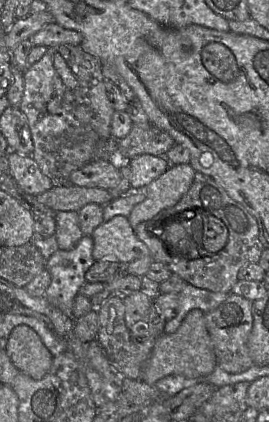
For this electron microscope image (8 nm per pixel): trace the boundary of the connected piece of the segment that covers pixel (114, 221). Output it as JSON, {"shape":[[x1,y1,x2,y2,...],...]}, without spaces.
{"shape":[[116,215,100,224,91,235,93,258,120,264,150,255,147,246,136,236,127,217]]}

